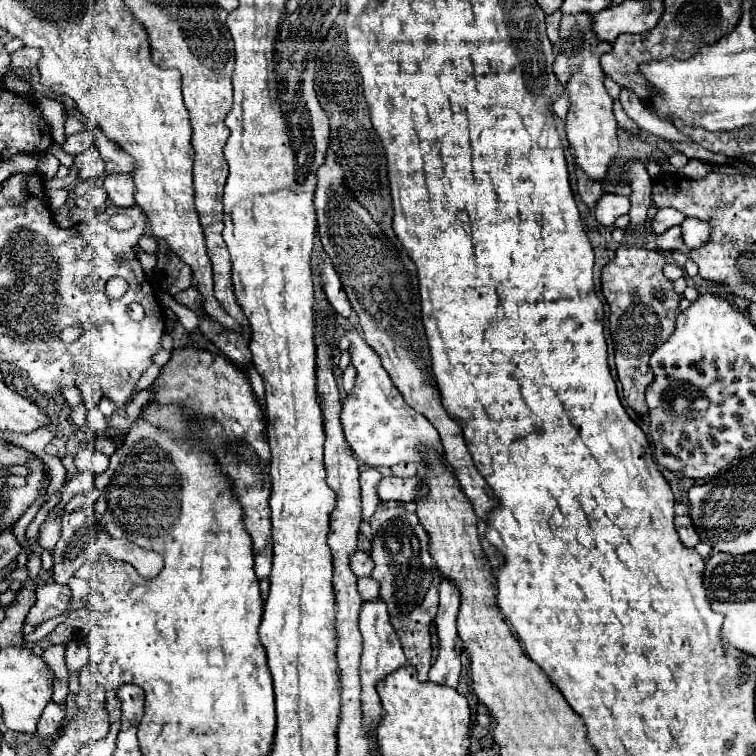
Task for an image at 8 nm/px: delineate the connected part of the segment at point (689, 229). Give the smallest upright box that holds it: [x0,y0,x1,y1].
[681,218,711,248]

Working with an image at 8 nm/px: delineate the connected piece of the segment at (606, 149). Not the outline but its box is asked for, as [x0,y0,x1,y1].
[553,12,619,180]

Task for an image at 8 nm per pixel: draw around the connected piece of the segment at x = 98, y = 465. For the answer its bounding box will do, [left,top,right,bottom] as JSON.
[89,452,109,476]

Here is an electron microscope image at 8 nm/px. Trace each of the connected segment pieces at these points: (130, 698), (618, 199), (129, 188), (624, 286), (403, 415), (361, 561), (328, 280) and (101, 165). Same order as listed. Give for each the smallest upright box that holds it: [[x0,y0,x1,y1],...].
[[119,684,145,754],[595,194,629,228],[103,174,135,206],[601,242,679,416],[341,330,443,468],[351,550,373,576],[321,262,353,318],[75,146,105,180]]

